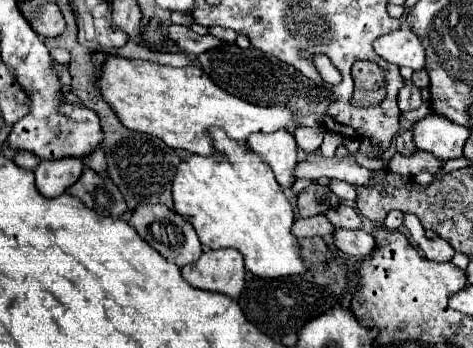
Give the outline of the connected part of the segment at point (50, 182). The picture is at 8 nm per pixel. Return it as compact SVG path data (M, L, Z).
M67 158L67 160L43 160L35 170L35 184L39 192L47 198L55 198L63 194L79 176L83 174L85 166L81 160Z

